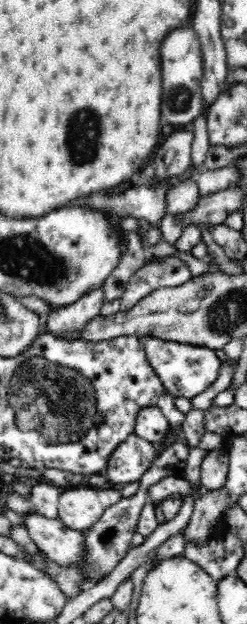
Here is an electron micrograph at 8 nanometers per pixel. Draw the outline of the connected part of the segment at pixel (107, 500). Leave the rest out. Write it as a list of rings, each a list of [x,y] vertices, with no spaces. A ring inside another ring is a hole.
[[[83,482],[61,490],[58,499],[60,520],[72,530],[87,532],[113,504],[124,497],[114,489],[99,490]]]

